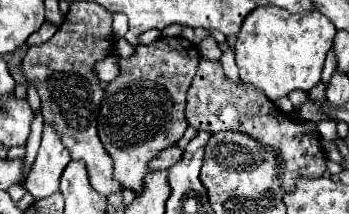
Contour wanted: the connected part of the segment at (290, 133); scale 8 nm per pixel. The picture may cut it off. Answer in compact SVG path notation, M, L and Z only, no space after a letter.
M200 60L194 82L188 90L186 104L186 120L194 130L204 132L246 132L254 136L260 144L272 146L280 152L282 168L280 180L286 192L292 192L298 178L320 178L326 170L326 152L320 144L320 132L314 122L296 122L282 110L276 112L272 100L264 96L264 92L256 92L248 88L244 82L236 84L224 76L224 68L220 62Z

